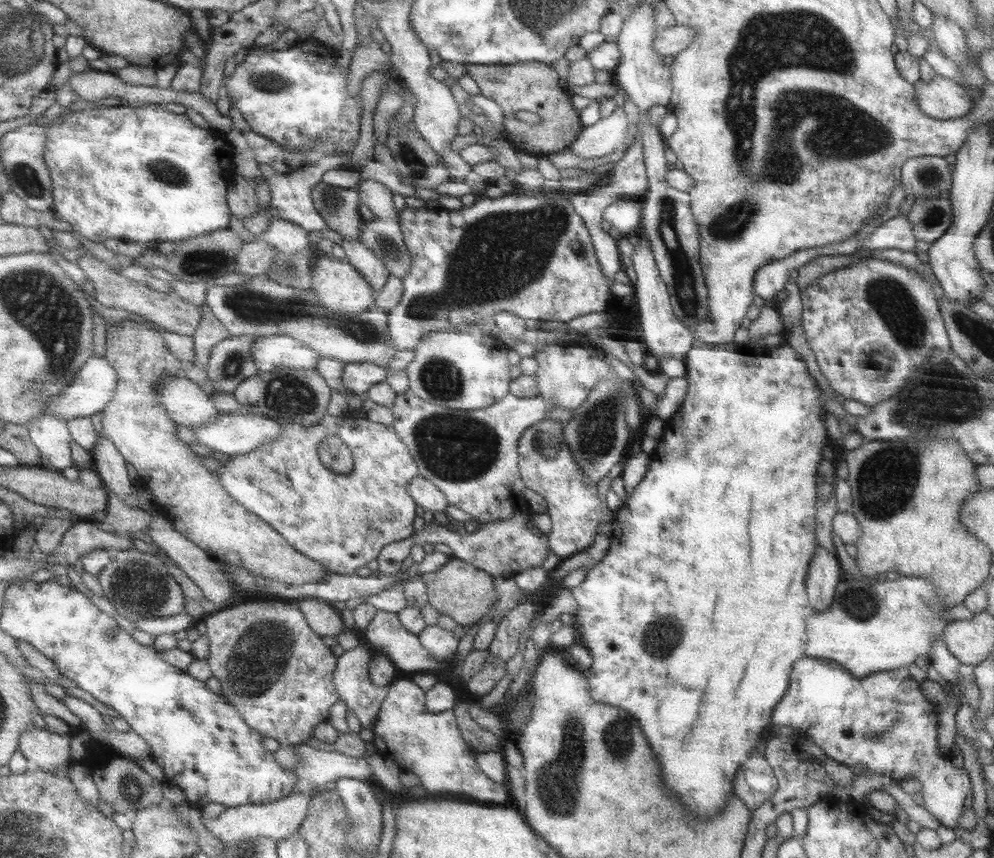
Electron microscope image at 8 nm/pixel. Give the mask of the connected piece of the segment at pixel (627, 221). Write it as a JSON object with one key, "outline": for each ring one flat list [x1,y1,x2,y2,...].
{"outline":[[620,199,603,210,603,220,620,231,622,236,640,231,643,199]]}

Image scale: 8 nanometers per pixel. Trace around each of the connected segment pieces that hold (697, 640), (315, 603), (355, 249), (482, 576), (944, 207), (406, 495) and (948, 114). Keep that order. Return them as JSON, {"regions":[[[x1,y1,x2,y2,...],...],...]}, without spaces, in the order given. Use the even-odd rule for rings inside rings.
{"regions":[[[787,336,784,344,780,346,756,346,750,350,754,356,747,356,748,349,730,350,726,348,726,343,717,346,701,340,693,341,684,361,687,369,685,377,689,384,686,398,676,414,664,422,663,433,652,454,653,460,649,464,646,476,626,498,624,504,615,511,615,518,611,522,611,544,606,555,593,568,588,569,587,577,580,586,571,589,579,604,575,614,576,632,581,634,585,642,584,647,593,657,592,665,585,671,589,678,592,700,608,706,618,706,638,718,652,750,656,752,662,764,664,782,670,786,674,794,682,798,684,804,688,804,688,810,694,812,694,816,698,818,714,816,718,814,718,810,722,810,722,800,726,800,732,794,732,778,736,770,748,760,756,742,760,742,760,736,766,732,770,724,773,724,772,712,790,684,793,664,805,655,808,644,805,621,815,611,806,596,806,579,818,543,815,531,818,498,816,486,821,480,818,469,824,457,822,450,828,444,828,434,824,425,825,397,816,379,810,375,806,362,798,354,798,350,792,348],[750,358,758,364,758,368,748,366],[672,684,680,684,686,690,700,692,704,698,704,706,698,712,696,724,692,724,690,728,682,728,674,736,662,736,658,714,658,694,662,690,658,688,668,688]],[[304,596,300,598,299,605,318,634,337,638,339,634,347,630,342,611,334,607,332,603,315,596]],[[344,239,340,245,347,252,346,260,368,278,376,291,376,297,380,297,392,276,390,268,386,267,386,263,380,261,380,258,376,257,374,251,368,249,362,240,348,241]],[[455,557,438,572,423,574,423,579,428,583,431,604,441,614,453,616,461,625,480,622,499,601,495,576,462,558]],[[939,196,934,199,930,197,922,204,910,201,903,213,912,222,917,241,933,243,952,226,952,205,948,199,941,199]],[[349,411,337,416,326,415,320,424,314,426,303,426,297,423,291,423,287,425,287,430,280,440,275,440,271,444,265,444,260,450,255,450,250,454,238,454,234,456,234,460,230,464,224,464,224,467,217,474,223,485,230,491,230,494,234,495,234,498,241,504,244,504,250,511,254,511,259,514,266,522,269,522,274,528,278,529,289,541,297,547,299,551,302,551,306,556,322,562,325,564,331,572,338,574,354,575,362,566,379,560,382,551,386,546,393,542,406,540,410,538,414,533,414,522,418,518,418,504,413,498,413,494,410,492,409,486,411,482,421,475,420,465,417,459,413,455,413,451,406,444,406,441,398,434,394,425,388,426,380,422,374,422,369,416,367,418,354,418,350,417],[331,436,339,436,348,446,351,446,355,453,355,469,349,473,339,473,332,470,321,457,321,447]],[[936,74,930,81,919,81,916,86,918,104,932,118,960,118,973,109,973,98,966,88,949,78]]]}

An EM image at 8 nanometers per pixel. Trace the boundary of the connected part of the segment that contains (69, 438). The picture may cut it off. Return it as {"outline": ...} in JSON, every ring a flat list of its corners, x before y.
{"outline":[[50,413,49,415,44,415,43,417,33,421,30,429,33,441,43,452,44,458,50,460,51,468,63,471,75,464,72,448,72,443,75,440,68,420,64,420,63,418,56,416,54,413]]}

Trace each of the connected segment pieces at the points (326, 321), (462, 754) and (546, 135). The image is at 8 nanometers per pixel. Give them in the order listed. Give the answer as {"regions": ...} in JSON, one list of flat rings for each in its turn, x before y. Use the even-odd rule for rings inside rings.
{"regions":[[[268,275,248,277,243,285,239,286,210,286,206,291,206,303,213,308,214,314,226,324,234,336,258,335,260,337,281,334,294,335,297,339,313,346,323,358,338,358,342,362,350,363,376,363,389,367,390,362,396,358,399,348,394,344,391,333,390,313,380,307,362,314,342,315,332,312,322,305,322,299,314,290,294,289,274,281]],[[398,680,390,685,390,693,384,703,381,718,375,731,375,740,373,744,378,747,379,754,384,754,386,760,395,761,399,767,408,769,415,773,422,784,434,794,466,794,470,798,476,800,488,800,486,804,508,804,511,791,506,785,498,784,492,780,480,764,478,764,479,752,472,749,472,746,466,742,456,712,448,710,447,712,440,712,438,714,428,712,428,691,424,690,420,684,416,684,412,680]],[[540,61,521,62,520,64,485,65,465,64,469,74,478,82,481,92,487,98,497,100,505,110,506,127,510,141,521,151,534,156,548,156,552,152,570,148,584,128,572,104,571,92,565,88,560,72,551,64],[528,110,541,117,541,123,530,124,518,118,518,112]]]}

